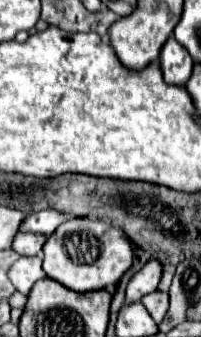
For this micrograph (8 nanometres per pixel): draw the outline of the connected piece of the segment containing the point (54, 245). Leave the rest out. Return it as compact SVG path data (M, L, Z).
M72 217L62 223L44 243L44 273L74 291L94 291L116 285L120 277L132 267L132 243L114 225L90 221L86 217Z

